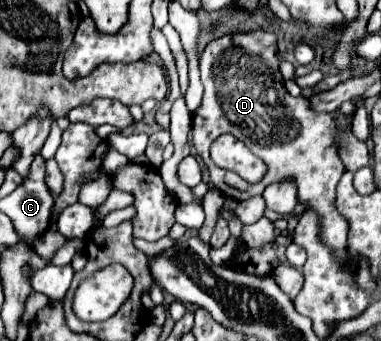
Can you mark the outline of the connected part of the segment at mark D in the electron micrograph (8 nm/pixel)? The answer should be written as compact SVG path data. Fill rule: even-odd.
M267 30L227 34L211 40L205 46L199 58L205 92L199 110L193 114L193 146L203 158L215 188L235 200L247 200L261 194L269 184L293 178L297 184L297 202L319 214L319 232L323 244L345 264L349 262L349 226L335 206L335 186L343 176L345 166L337 148L333 146L337 144L337 132L347 132L351 128L351 116L345 116L341 110L315 112L311 110L311 102L307 98L291 96L283 86L275 50L277 38ZM225 132L231 132L235 138L247 144L253 154L267 162L269 172L261 182L249 184L241 180L239 174L213 164L209 158L209 146Z

